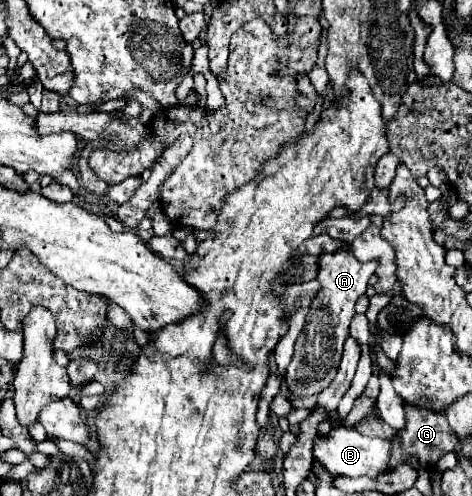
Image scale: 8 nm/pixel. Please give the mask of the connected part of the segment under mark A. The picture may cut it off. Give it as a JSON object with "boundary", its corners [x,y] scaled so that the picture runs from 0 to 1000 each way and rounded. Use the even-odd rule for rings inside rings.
{"boundary":[[[722,506],[722,510],[684,510],[676,518],[676,554],[672,567],[680,571],[680,587],[672,603],[659,615],[655,639],[646,647],[646,659],[625,692],[621,724],[604,752],[604,772],[633,788],[633,780],[650,780],[650,796],[672,796],[684,784],[697,780],[697,768],[706,768],[722,712],[727,692],[739,679],[739,651],[752,635],[752,611],[773,591],[782,558],[794,550],[799,530],[761,530],[748,518],[748,506]]]}

